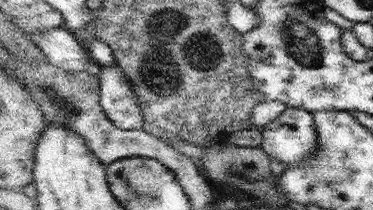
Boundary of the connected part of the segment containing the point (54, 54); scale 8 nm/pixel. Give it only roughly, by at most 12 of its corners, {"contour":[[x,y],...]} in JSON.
{"contour":[[67,27],[34,40],[66,71],[90,70],[88,49]]}

